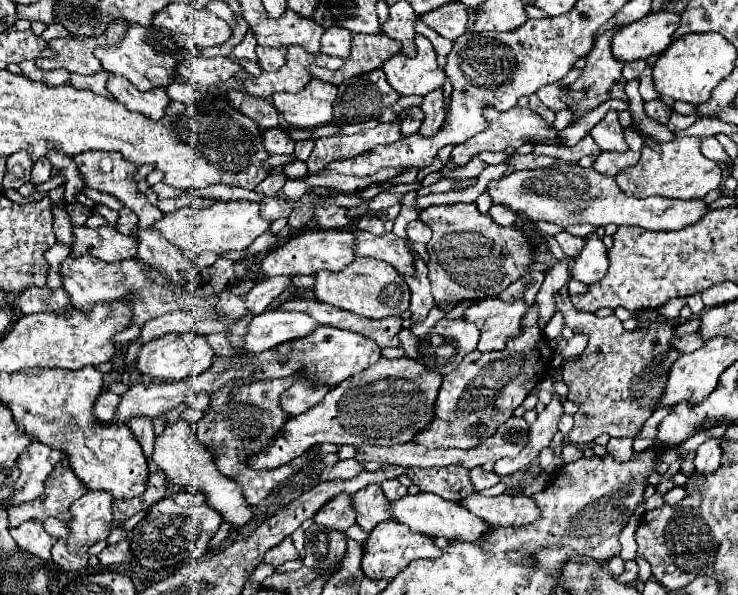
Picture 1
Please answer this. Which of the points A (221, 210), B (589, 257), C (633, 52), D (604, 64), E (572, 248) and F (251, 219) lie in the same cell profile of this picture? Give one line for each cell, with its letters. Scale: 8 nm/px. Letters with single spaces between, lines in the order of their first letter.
A F
B
C
D
E

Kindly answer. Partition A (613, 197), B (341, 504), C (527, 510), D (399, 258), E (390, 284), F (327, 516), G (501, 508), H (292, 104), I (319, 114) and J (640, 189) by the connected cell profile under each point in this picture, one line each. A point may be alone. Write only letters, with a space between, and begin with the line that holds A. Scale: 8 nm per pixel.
A
B F
C G
D
E
H I
J

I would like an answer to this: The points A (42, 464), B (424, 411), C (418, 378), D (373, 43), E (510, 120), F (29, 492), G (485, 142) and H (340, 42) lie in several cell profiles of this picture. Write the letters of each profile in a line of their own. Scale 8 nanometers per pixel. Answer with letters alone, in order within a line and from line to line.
A F
B C
D
E G
H

